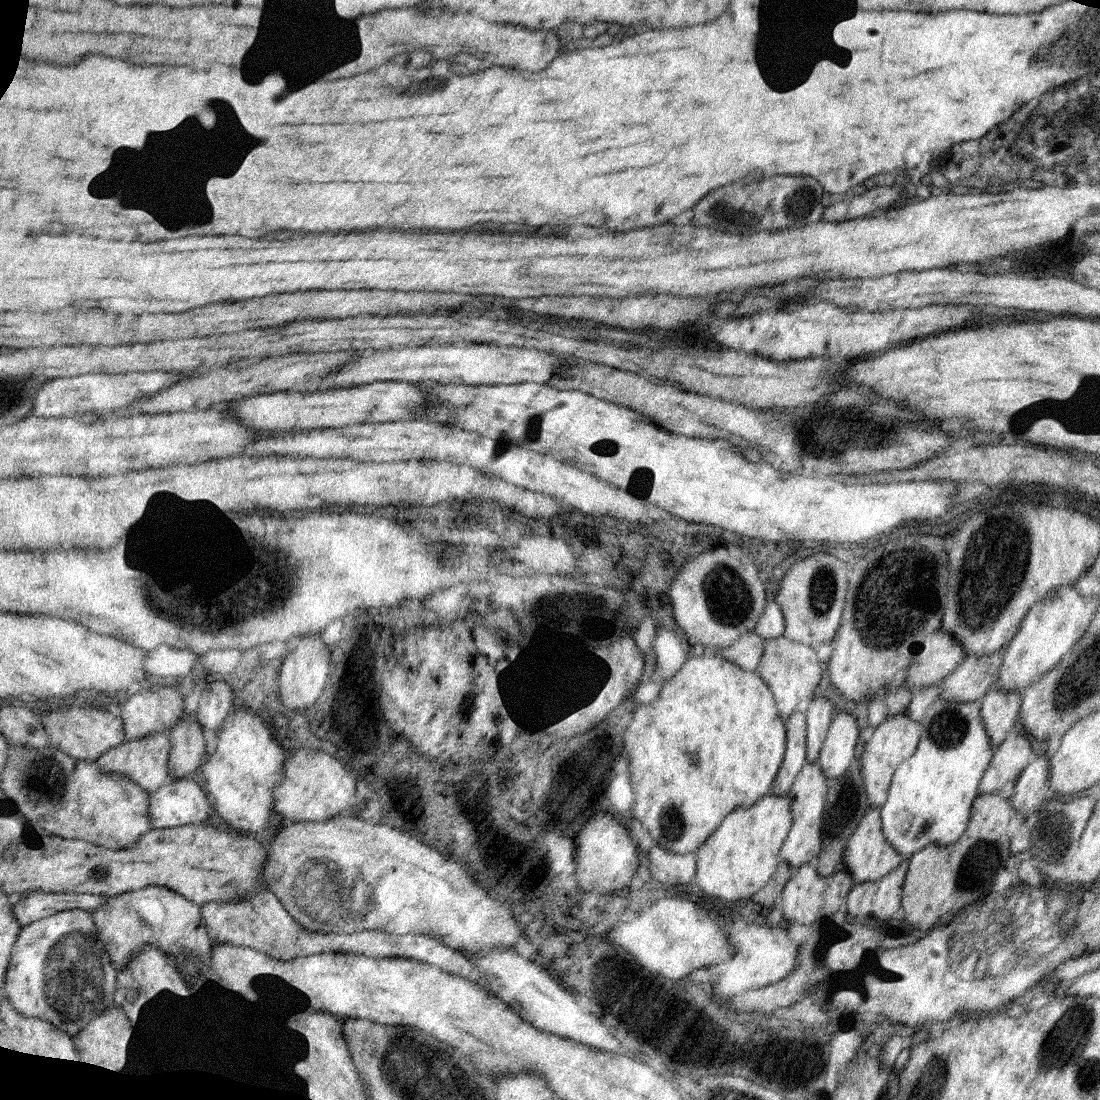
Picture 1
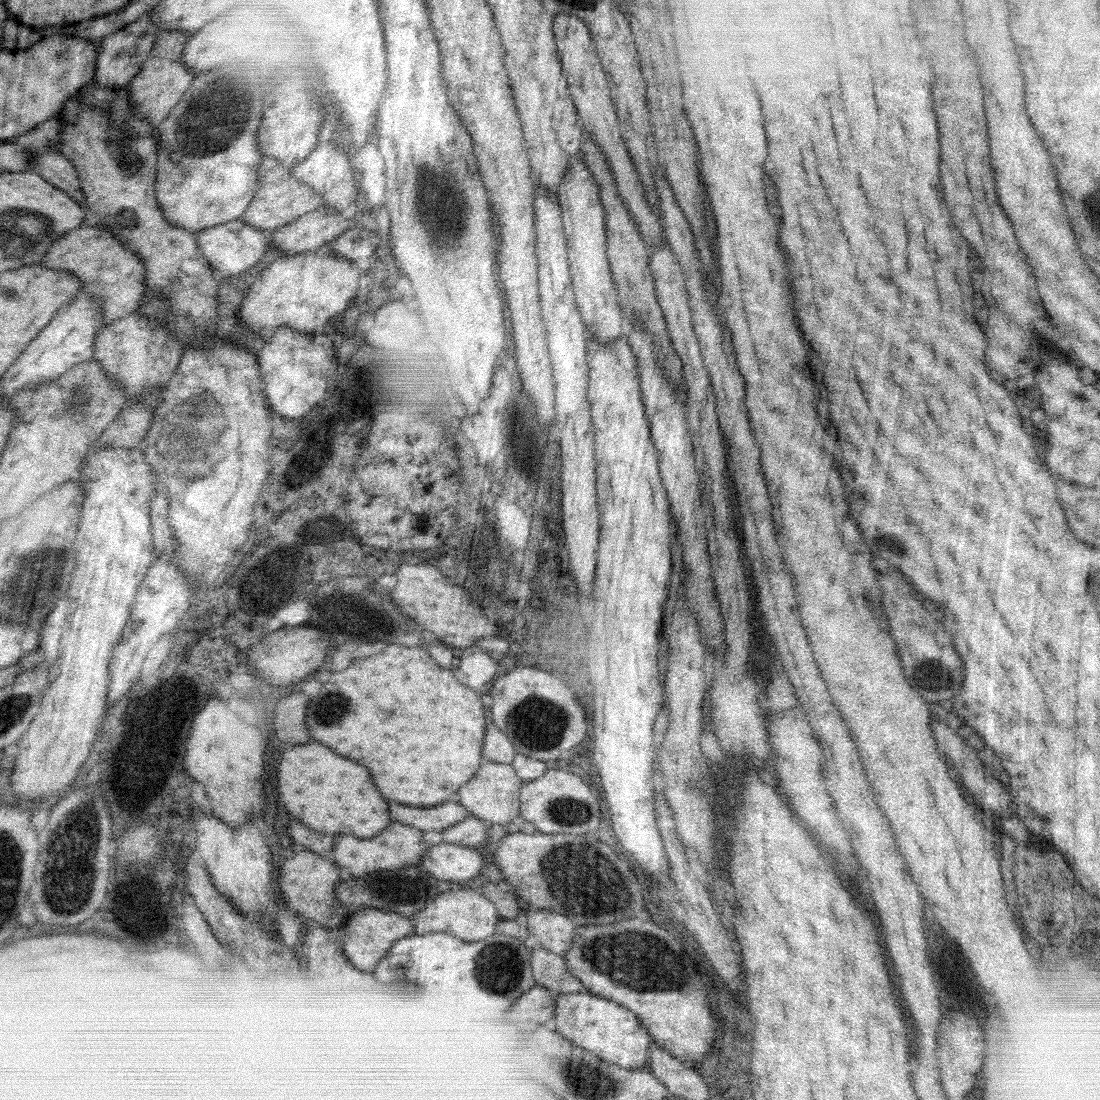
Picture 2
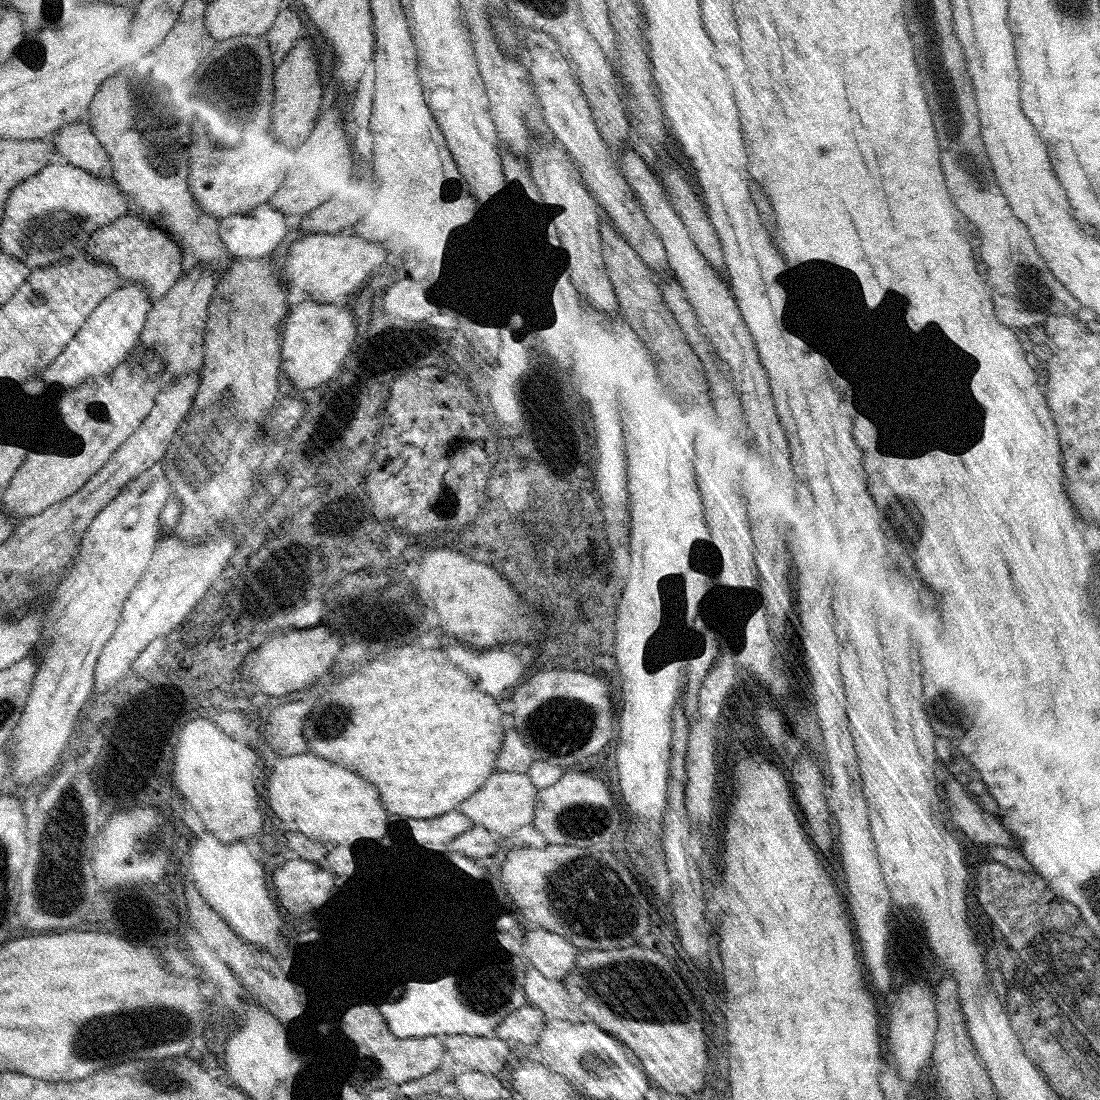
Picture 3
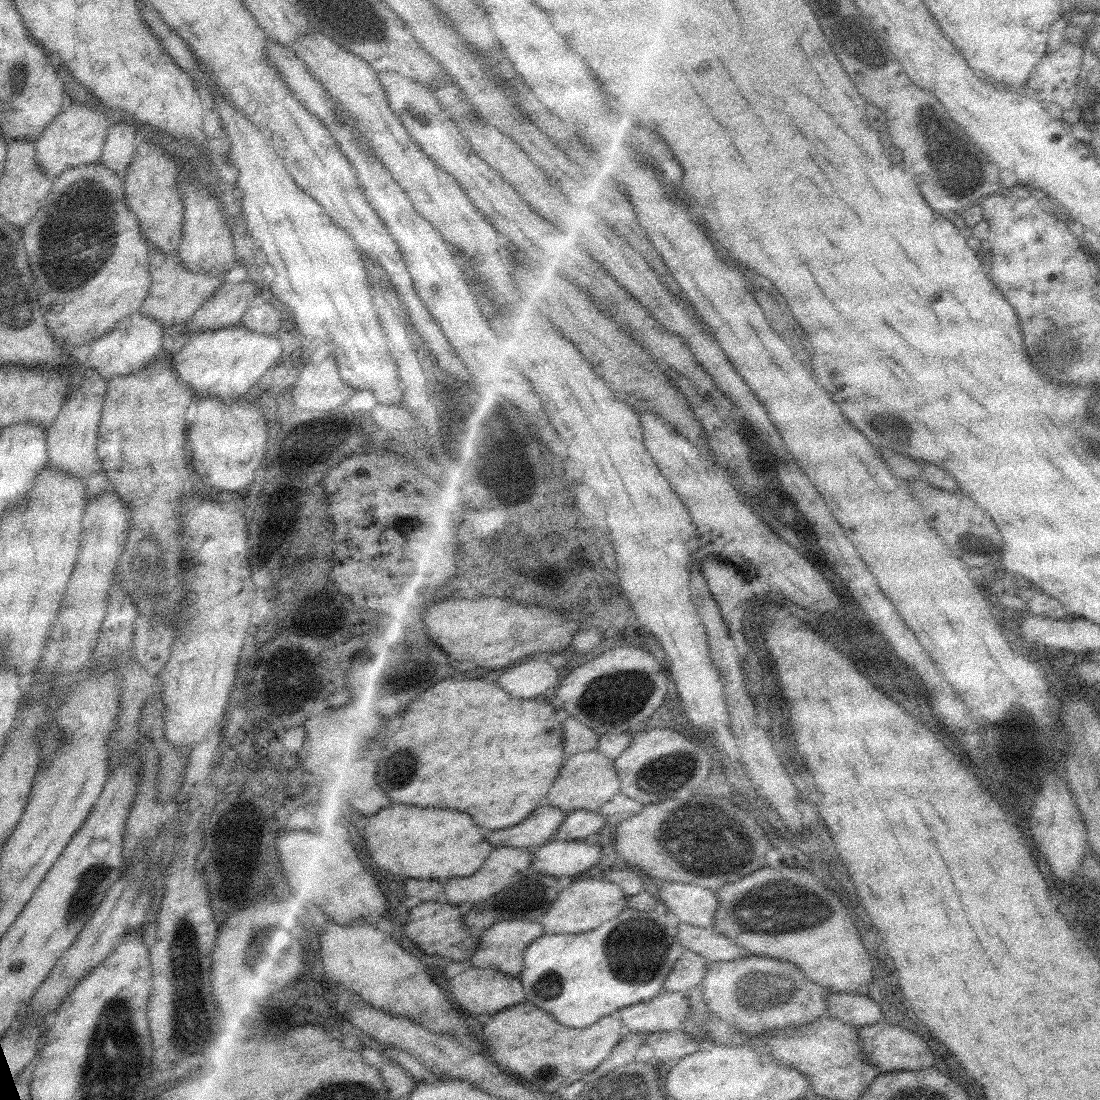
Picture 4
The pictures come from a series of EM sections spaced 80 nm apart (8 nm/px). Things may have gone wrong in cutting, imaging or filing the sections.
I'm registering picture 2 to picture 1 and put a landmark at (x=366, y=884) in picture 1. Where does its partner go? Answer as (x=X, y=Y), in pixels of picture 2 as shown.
(x=208, y=470)

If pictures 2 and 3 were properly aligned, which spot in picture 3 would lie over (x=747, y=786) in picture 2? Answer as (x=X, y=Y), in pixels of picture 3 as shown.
(x=761, y=797)

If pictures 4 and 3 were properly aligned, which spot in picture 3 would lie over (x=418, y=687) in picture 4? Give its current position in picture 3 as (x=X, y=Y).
(x=396, y=639)

